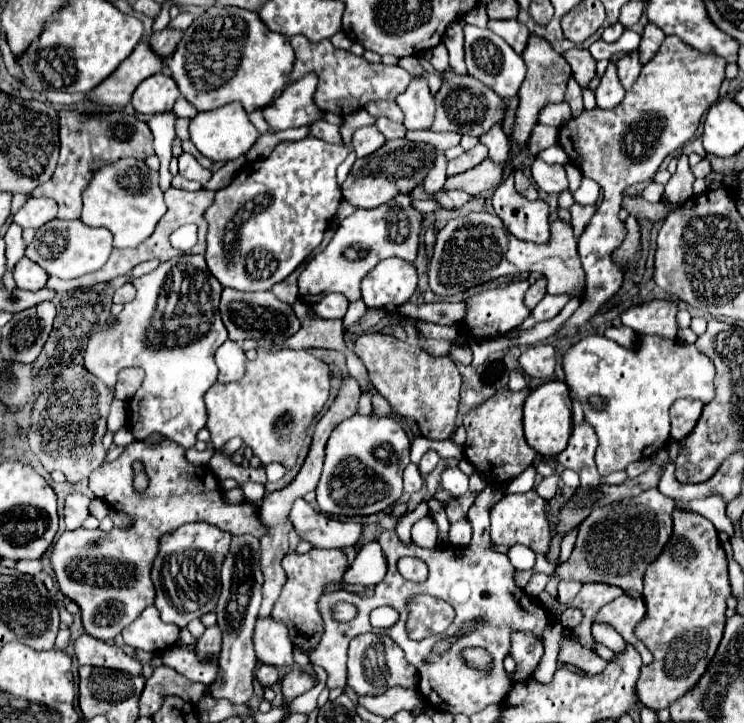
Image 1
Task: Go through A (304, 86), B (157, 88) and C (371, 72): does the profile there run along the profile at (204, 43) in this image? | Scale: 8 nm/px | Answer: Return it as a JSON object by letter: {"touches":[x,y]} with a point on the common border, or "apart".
{"A":{"touches":[275,98]},"B":{"touches":[175,83]},"C":{"touches":[293,61]}}

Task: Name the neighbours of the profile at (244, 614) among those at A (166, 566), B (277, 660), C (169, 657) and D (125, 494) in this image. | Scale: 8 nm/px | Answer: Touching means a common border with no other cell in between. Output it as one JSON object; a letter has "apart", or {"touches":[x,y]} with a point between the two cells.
{"A":{"touches":[220,573]},"B":{"touches":[253,642]},"C":{"touches":[216,673]},"D":{"touches":[248,535]}}

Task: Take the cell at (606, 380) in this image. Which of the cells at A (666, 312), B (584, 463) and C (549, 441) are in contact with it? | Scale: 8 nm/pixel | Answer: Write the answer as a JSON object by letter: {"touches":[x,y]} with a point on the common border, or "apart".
{"A":{"touches":[658,336]},"B":{"touches":[596,447]},"C":{"touches":[568,390]}}

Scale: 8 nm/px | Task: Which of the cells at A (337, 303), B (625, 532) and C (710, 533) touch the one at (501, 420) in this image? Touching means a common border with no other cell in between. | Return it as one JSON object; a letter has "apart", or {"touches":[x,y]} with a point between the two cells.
{"A":"apart","B":"apart","C":"apart"}

